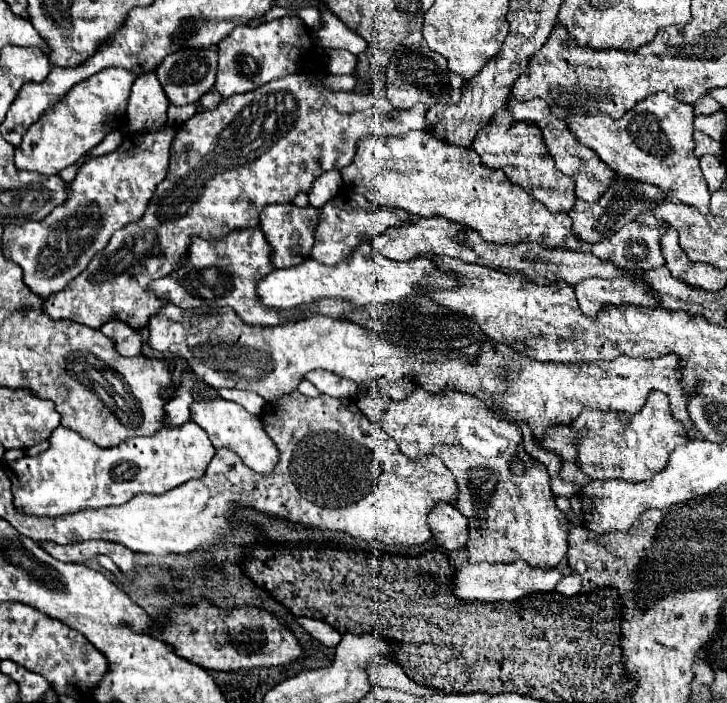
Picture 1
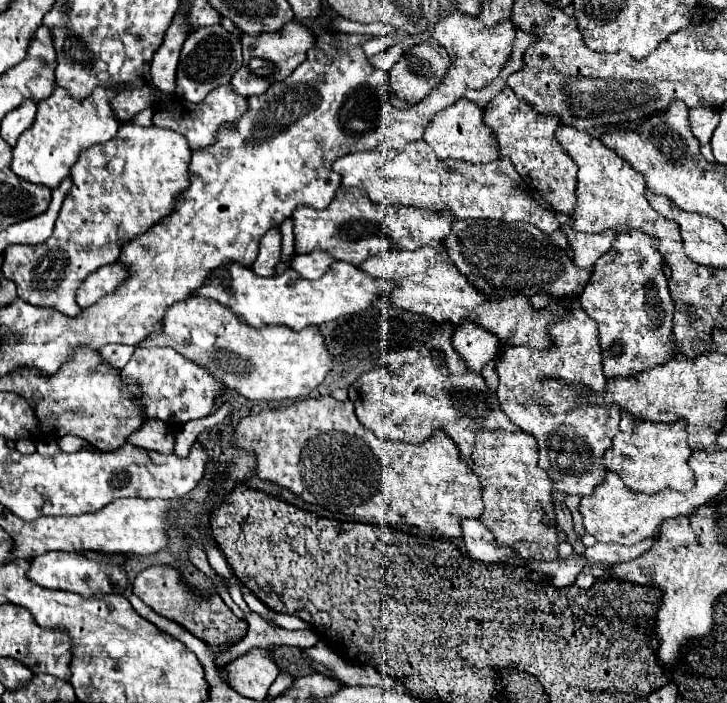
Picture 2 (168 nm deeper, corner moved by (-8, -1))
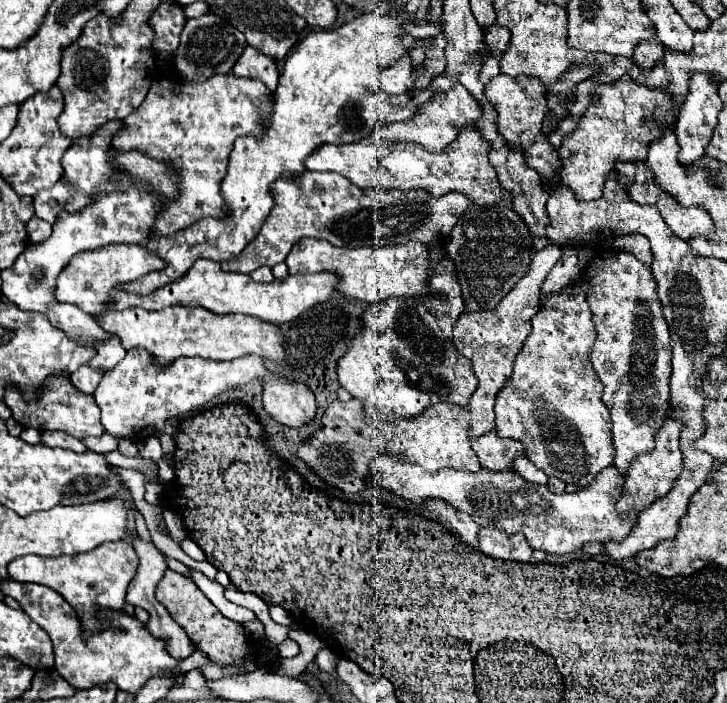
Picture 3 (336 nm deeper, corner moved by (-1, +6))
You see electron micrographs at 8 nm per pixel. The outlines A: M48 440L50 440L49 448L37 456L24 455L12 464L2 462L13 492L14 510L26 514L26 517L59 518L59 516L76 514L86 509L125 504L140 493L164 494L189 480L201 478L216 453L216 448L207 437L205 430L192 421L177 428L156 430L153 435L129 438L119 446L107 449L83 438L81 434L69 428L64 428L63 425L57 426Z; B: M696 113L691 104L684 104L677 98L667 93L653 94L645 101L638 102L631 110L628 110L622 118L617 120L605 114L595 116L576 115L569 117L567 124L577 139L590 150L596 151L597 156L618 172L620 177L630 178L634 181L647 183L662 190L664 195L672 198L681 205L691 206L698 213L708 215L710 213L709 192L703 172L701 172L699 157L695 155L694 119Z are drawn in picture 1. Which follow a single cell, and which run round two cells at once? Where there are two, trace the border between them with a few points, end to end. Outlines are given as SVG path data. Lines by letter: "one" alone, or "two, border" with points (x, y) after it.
A: one
B: one

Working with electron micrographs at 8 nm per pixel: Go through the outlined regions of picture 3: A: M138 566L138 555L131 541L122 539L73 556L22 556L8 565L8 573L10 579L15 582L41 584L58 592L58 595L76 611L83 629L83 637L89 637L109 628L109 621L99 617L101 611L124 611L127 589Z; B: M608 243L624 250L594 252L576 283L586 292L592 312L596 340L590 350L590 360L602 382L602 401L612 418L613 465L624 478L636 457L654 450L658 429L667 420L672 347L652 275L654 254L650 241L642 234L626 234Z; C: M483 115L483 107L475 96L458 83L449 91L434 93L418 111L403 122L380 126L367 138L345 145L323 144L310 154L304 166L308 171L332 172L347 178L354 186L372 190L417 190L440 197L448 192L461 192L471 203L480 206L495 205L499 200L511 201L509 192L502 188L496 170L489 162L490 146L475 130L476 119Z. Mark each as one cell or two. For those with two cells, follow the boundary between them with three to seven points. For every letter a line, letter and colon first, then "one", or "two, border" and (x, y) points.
A: one
B: two, border (623, 250), (633, 253), (642, 262), (650, 266)
C: two, border (473, 126), (468, 123), (438, 152), (429, 151), (418, 143), (387, 141), (375, 133)

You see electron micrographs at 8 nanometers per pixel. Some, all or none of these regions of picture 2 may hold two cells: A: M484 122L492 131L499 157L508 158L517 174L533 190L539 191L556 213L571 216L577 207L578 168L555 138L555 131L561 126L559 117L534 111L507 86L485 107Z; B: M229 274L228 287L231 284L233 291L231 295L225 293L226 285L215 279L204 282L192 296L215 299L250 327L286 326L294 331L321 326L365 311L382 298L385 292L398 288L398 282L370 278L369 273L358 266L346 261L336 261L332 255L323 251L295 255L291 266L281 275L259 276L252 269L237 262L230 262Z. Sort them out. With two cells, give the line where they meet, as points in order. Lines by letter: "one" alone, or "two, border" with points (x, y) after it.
A: one
B: two, border (334, 260), (319, 278), (305, 278), (290, 267)

